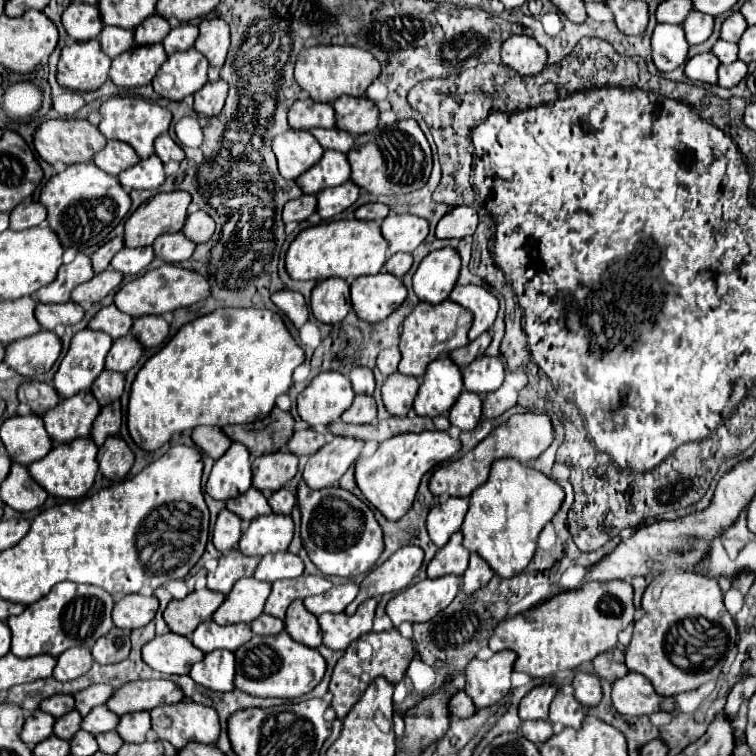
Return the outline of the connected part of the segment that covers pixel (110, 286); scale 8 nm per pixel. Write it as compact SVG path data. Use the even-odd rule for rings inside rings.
M107 268L101 274L95 274L89 282L79 284L73 292L71 292L71 300L77 304L93 304L93 302L101 302L111 290L115 290L123 280L123 274Z

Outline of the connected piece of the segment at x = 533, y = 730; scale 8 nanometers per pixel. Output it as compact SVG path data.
M527 720L521 724L521 734L535 744L543 744L553 736L553 728L549 720Z

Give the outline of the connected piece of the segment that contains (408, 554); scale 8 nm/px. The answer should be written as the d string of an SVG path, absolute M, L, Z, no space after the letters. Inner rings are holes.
M403 546L389 560L369 572L361 582L359 596L345 608L345 614L355 614L357 606L373 596L383 596L389 592L405 590L423 562L423 550L419 546Z

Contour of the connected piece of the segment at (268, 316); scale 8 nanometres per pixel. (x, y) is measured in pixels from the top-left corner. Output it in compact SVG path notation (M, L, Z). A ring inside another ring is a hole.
M220 308L207 314L207 316L201 316L189 324L185 324L155 356L151 356L145 366L137 372L135 380L133 380L133 386L131 386L131 396L129 396L129 406L127 406L127 428L129 428L129 434L133 438L133 442L141 448L141 450L157 450L161 448L165 442L171 440L171 436L175 432L183 432L187 428L195 428L195 426L201 426L201 424L207 424L207 426L227 426L227 424L245 424L245 422L255 422L255 420L261 420L265 418L271 408L275 406L275 398L279 394L285 394L289 388L291 388L291 382L293 382L293 370L305 360L305 352L303 348L293 340L293 336L289 334L283 318L279 314L271 314L271 310L268 309L255 309L255 308Z

